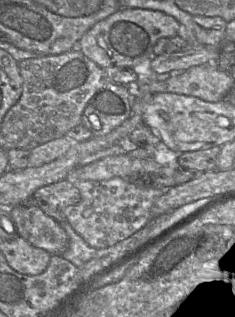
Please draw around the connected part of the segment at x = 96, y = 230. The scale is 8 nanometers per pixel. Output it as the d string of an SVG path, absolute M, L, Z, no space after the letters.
M121 177L75 181L74 184L81 199L76 205L66 208L66 221L88 245L96 249L112 246L144 227L153 218L152 205L164 193L164 190L141 187L132 179Z

